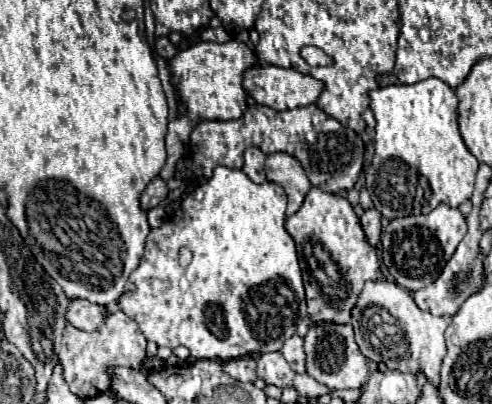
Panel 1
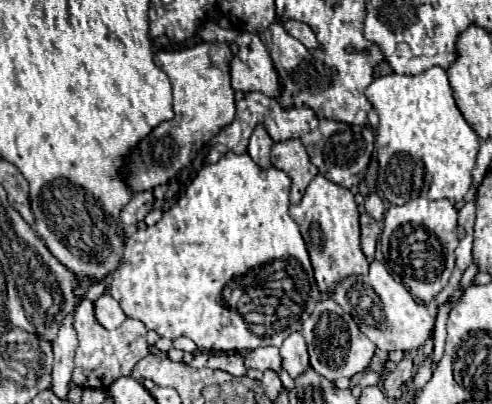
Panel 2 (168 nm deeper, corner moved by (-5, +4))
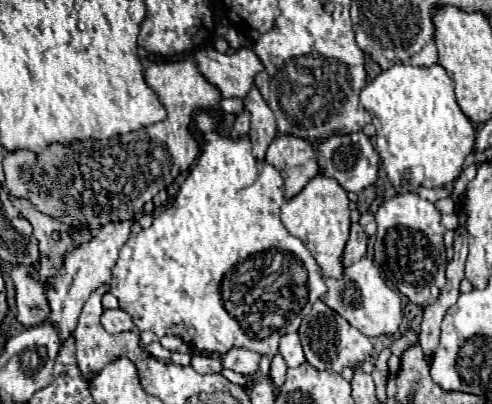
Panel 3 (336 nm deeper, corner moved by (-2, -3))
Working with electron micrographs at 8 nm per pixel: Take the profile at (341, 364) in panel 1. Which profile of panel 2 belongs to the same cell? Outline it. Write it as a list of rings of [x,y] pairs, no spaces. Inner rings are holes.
[[[332,298],[316,304],[316,310],[310,314],[310,318],[302,326],[302,334],[308,344],[310,366],[320,376],[332,382],[344,376],[352,378],[358,372],[364,372],[370,366],[370,360],[376,350],[376,346],[358,330],[354,318],[346,310],[342,310],[342,306],[336,304]]]

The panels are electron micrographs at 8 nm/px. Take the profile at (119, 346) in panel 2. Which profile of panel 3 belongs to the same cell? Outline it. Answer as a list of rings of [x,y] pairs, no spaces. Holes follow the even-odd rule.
[[[101,285],[99,289],[95,289],[91,293],[91,297],[87,299],[87,303],[83,305],[83,311],[79,315],[79,321],[77,321],[77,327],[75,327],[75,343],[77,343],[77,363],[79,363],[79,369],[83,371],[85,379],[93,379],[107,363],[115,361],[117,357],[121,357],[125,351],[127,351],[127,357],[131,361],[137,361],[137,357],[141,355],[141,345],[139,345],[139,333],[137,331],[129,331],[129,333],[117,333],[117,335],[111,335],[103,329],[101,325],[101,313],[103,313],[103,305],[101,305],[101,299],[103,295],[109,291],[109,285]]]

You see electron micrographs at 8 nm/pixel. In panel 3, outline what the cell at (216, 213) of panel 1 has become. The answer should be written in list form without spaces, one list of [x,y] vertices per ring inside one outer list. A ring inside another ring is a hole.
[[[199,111],[195,115],[193,123],[203,139],[201,155],[183,181],[175,203],[153,219],[149,229],[129,237],[119,249],[111,293],[119,299],[121,309],[133,317],[139,331],[149,329],[157,333],[157,337],[181,337],[199,353],[223,355],[233,347],[247,347],[271,359],[279,339],[299,329],[301,319],[327,291],[327,285],[309,249],[297,237],[289,235],[279,219],[279,209],[285,203],[283,177],[267,161],[253,159],[249,137],[233,139],[221,135],[221,119],[223,117],[213,111]]]

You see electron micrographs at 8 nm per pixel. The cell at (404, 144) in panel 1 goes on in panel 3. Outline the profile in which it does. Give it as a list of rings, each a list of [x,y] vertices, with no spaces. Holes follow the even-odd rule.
[[[399,63],[391,69],[385,69],[361,91],[359,99],[373,117],[373,125],[377,129],[375,149],[379,151],[383,169],[389,175],[389,181],[393,183],[397,193],[413,191],[419,185],[443,187],[461,175],[463,161],[475,145],[475,129],[455,101],[453,79],[439,63],[431,67],[411,67]]]

